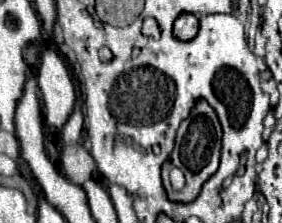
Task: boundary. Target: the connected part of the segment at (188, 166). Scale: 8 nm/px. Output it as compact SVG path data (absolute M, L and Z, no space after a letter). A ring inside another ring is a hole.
M199 100L197 106L193 108L191 116L181 122L181 126L177 130L177 138L175 138L175 150L171 152L169 160L163 166L163 186L165 186L169 200L183 202L183 204L193 202L199 196L203 184L217 172L219 150L221 150L221 124L219 124L213 108L205 100ZM173 166L181 168L185 174L185 186L179 192L173 192L171 184L169 184L169 168L173 168Z

